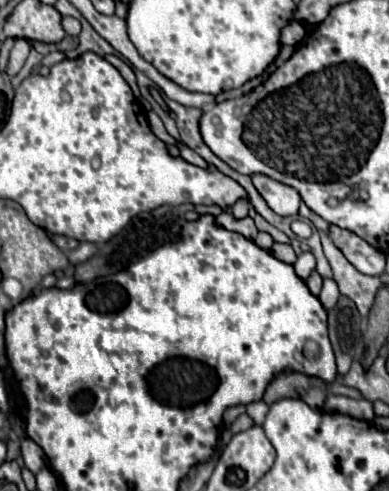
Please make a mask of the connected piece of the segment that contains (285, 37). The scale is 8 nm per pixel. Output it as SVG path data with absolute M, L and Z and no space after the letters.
M290 22L290 24L282 30L282 44L292 44L292 46L296 46L296 44L304 38L304 34L306 34L304 26L300 26L298 22Z

